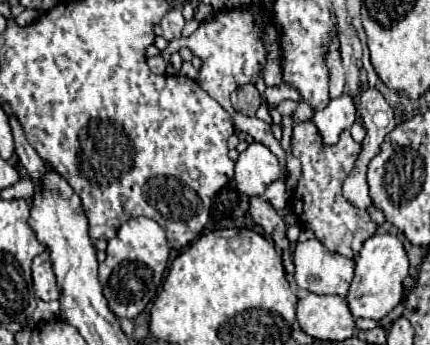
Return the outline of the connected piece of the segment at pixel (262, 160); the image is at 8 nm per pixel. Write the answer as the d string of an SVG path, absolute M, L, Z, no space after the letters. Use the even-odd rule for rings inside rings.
M250 143L236 161L236 187L248 197L260 197L280 177L278 159L262 143Z

